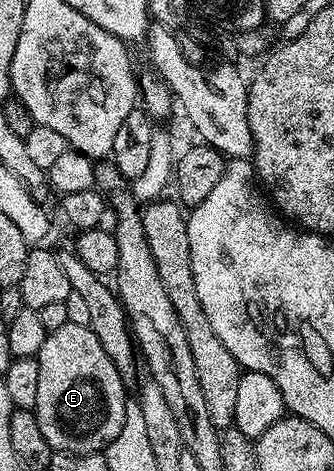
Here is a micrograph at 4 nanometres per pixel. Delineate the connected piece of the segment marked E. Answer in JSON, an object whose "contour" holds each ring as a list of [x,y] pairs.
{"contour":[[[68,322],[47,334],[36,358],[40,382],[33,412],[51,452],[62,451],[65,455],[105,452],[124,425],[128,396],[127,384],[116,365],[108,361],[100,337],[96,337],[90,326]]]}

